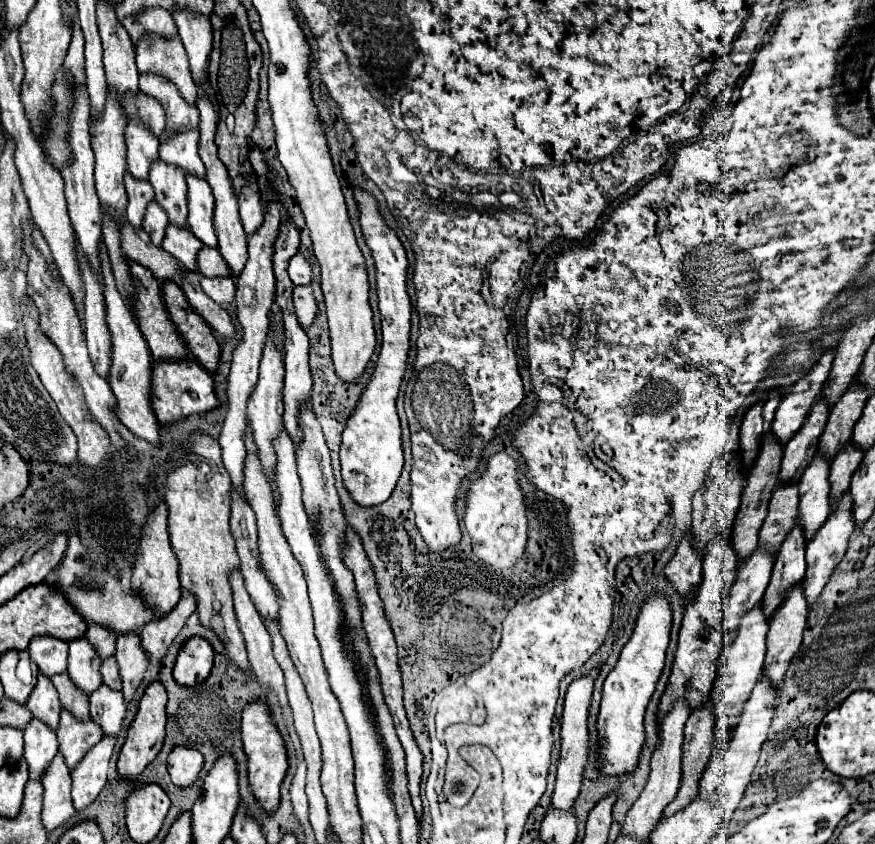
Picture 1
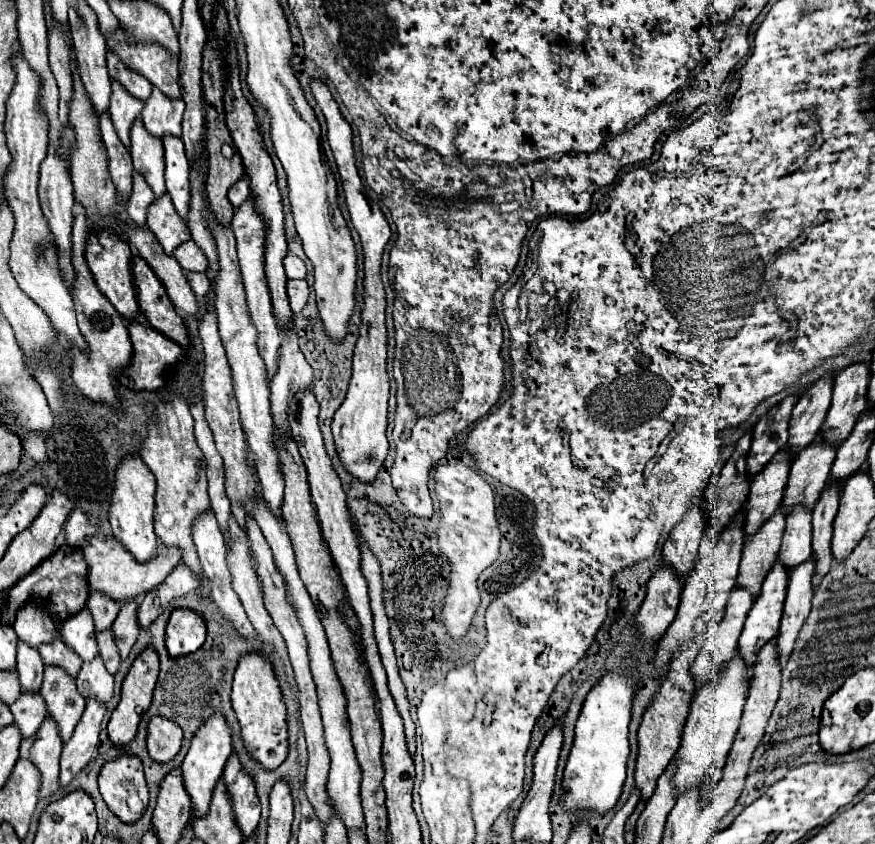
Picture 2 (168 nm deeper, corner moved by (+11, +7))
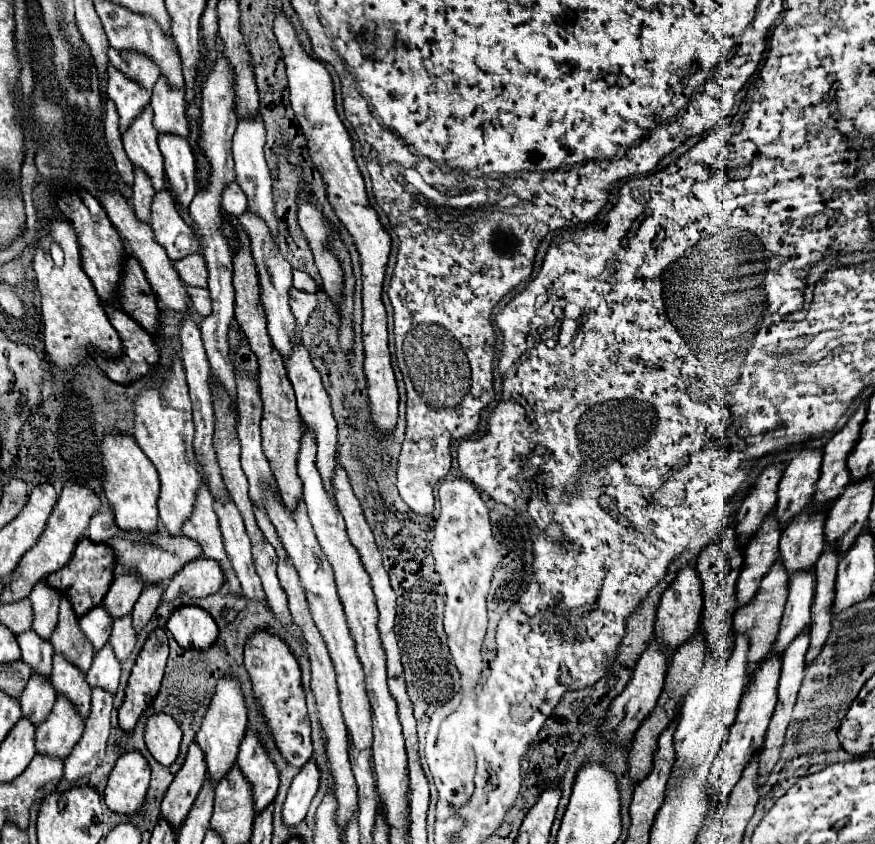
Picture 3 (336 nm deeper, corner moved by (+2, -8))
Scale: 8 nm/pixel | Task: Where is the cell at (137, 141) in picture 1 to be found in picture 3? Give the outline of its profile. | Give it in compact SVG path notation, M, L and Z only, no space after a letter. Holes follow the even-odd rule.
M108 66L108 86L106 96L116 104L120 114L120 132L124 134L126 128L140 116L142 108L150 106L150 92L140 88L136 82L128 80L122 72L114 66Z

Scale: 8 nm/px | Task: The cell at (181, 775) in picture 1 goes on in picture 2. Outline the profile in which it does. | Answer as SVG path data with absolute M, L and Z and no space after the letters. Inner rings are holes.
M151 717L147 725L147 749L149 757L157 763L171 761L181 749L183 733L177 723L169 721L167 717Z

